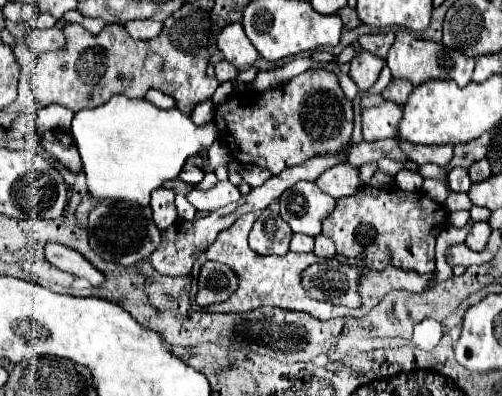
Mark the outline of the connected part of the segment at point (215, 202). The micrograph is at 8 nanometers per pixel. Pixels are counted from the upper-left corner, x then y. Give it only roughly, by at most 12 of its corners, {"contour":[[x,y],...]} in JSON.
{"contour":[[230,182],[210,190],[194,188],[186,198],[200,212],[212,212],[240,200]]}

